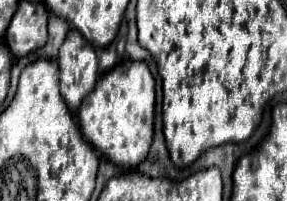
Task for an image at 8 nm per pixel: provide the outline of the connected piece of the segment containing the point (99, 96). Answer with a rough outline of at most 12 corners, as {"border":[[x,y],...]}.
{"border":[[123,61],[83,99],[83,137],[133,169],[153,139],[155,81]]}

